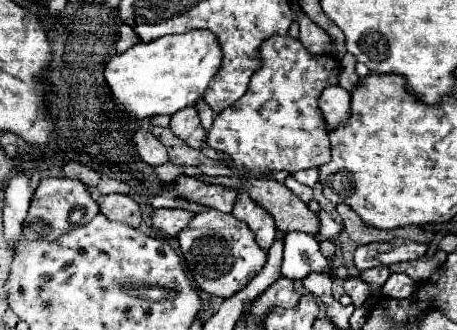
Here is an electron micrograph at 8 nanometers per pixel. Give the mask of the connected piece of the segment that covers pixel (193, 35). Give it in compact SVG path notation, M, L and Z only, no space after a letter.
M193 29L181 35L165 35L151 43L137 43L121 55L115 55L105 67L105 79L119 111L127 117L143 119L155 115L173 115L205 93L221 67L221 45L211 31Z

